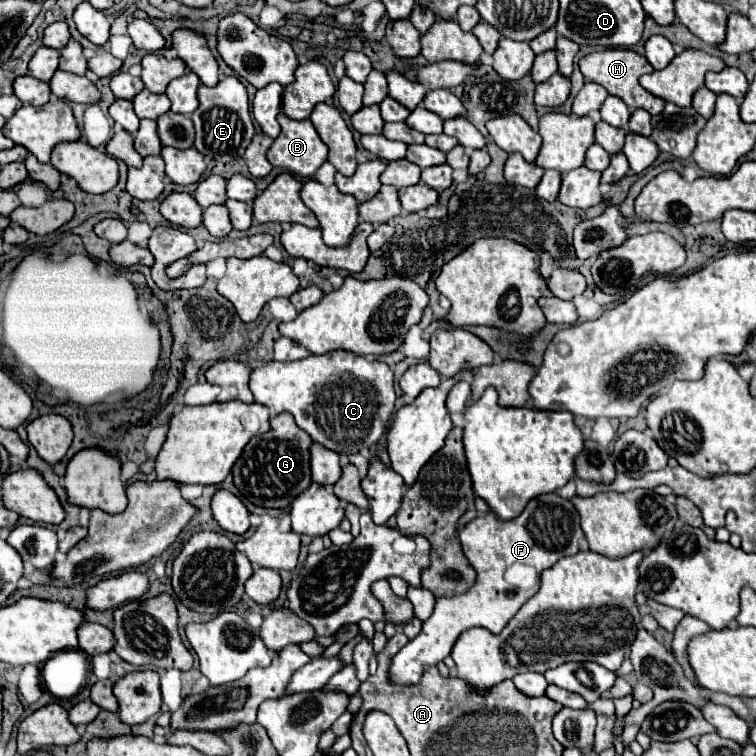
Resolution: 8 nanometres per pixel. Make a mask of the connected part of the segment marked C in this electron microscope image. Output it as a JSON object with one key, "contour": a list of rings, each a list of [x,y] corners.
{"contour":[[[330,351],[324,355],[310,355],[300,361],[270,361],[266,365],[254,367],[250,375],[250,389],[254,393],[254,401],[270,407],[274,415],[282,411],[292,413],[296,425],[304,429],[312,441],[324,445],[330,451],[352,455],[360,453],[364,447],[372,447],[382,437],[388,421],[392,419],[396,401],[392,377],[392,369],[382,361],[366,361],[364,357],[350,351]]]}

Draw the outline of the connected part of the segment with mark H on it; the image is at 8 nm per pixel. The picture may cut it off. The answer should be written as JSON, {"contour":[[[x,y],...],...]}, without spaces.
{"contour":[[[604,49],[604,51],[596,51],[596,53],[590,53],[586,57],[580,59],[580,71],[584,75],[584,79],[588,81],[594,81],[598,85],[602,85],[610,95],[614,97],[620,97],[630,111],[634,109],[646,109],[650,115],[658,115],[662,113],[664,109],[664,101],[650,95],[646,89],[640,87],[638,79],[640,75],[644,73],[652,73],[652,65],[646,61],[646,57],[630,51],[630,49]]]}

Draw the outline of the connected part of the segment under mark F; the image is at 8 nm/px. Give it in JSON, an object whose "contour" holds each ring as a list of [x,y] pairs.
{"contour":[[[546,493],[532,499],[526,509],[510,521],[494,519],[492,513],[472,519],[460,531],[462,551],[476,571],[476,583],[460,597],[436,599],[434,613],[422,625],[422,631],[406,647],[402,647],[390,665],[390,679],[394,683],[418,683],[422,667],[444,661],[458,635],[470,627],[482,627],[498,635],[518,609],[538,591],[540,573],[550,569],[558,559],[580,551],[580,517],[568,499],[556,493]]]}

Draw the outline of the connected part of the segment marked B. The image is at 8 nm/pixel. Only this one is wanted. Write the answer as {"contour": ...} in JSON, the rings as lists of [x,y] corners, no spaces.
{"contour":[[[280,113],[278,123],[282,127],[282,133],[268,149],[268,161],[274,167],[282,167],[294,175],[312,177],[326,161],[328,147],[322,143],[308,119],[296,121]]]}

